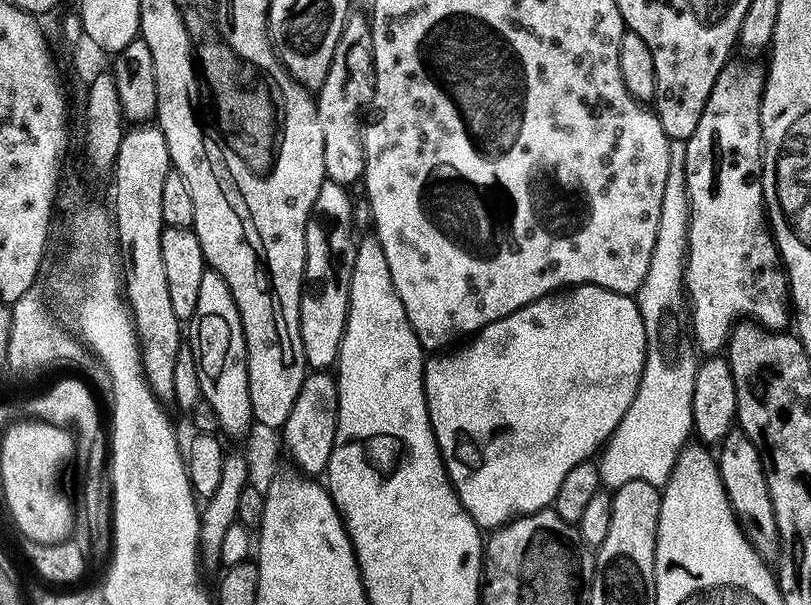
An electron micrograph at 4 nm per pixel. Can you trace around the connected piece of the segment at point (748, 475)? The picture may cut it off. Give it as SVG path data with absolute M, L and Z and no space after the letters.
M740 426L731 428L726 438L720 441L715 457L722 486L745 538L752 543L754 550L765 562L779 561L780 532L776 528L774 506L770 502L770 490L766 486L766 474L762 470L762 458L754 442L750 442L747 431L743 427L740 429Z

